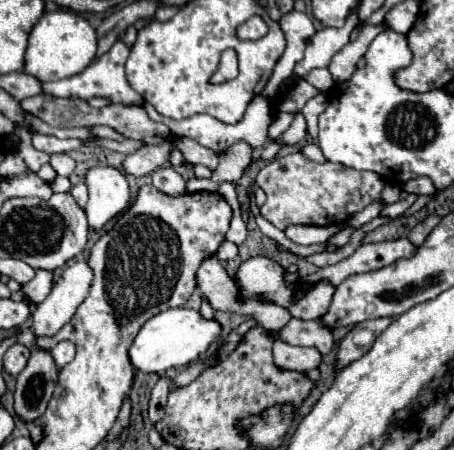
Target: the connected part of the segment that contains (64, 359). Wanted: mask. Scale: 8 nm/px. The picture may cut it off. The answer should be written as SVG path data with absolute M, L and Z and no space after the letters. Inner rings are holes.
M60 342L60 344L56 344L50 352L52 352L52 356L54 356L56 366L62 368L64 364L68 364L68 362L74 358L74 354L76 354L76 346L74 346L72 342Z

